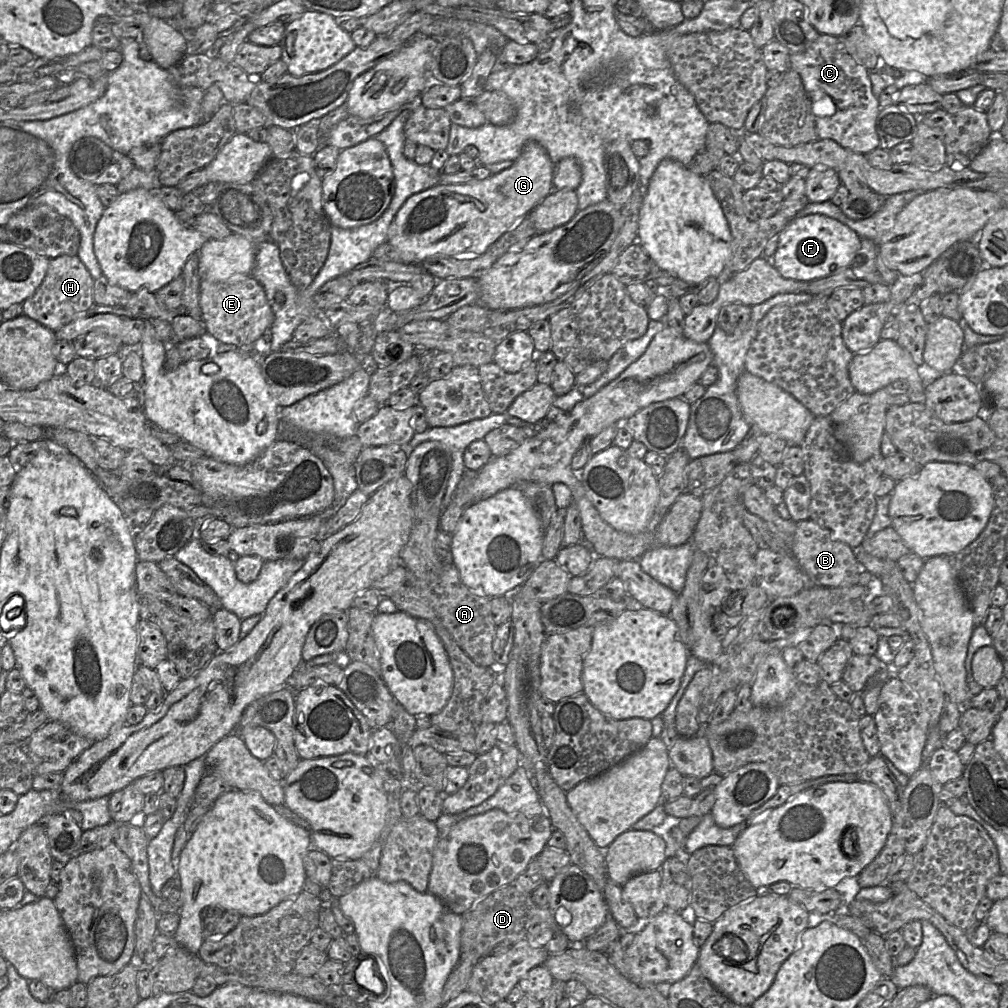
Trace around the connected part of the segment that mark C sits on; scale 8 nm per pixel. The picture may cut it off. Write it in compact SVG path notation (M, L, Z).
M820 34L805 52L790 55L790 68L799 73L811 99L820 139L834 140L861 154L879 148L876 119L880 106L872 92L870 71L848 53L841 36Z

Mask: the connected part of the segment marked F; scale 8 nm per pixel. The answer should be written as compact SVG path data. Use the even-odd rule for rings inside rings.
M810 214L807 216L803 217L795 217L792 220L789 221L789 223L786 225L786 227L780 232L779 234L779 241L778 241L778 247L773 255L772 258L766 258L766 259L771 259L771 265L773 265L776 270L784 277L784 278L790 278L794 280L800 280L800 281L811 281L815 279L820 279L824 278L827 276L830 276L832 274L838 273L842 271L842 269L848 268L851 266L851 263L856 256L858 250L860 249L861 246L861 237L858 236L858 234L846 226L845 224L839 222L836 219L830 218L828 216L822 215L822 214Z

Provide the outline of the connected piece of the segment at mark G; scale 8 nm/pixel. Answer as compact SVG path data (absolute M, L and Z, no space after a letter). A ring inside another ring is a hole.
M530 141L512 166L500 173L468 184L437 184L410 196L390 224L387 242L395 250L399 261L406 264L420 264L432 256L455 258L462 253L475 253L480 256L555 189L554 171L555 164L547 151L538 142Z

